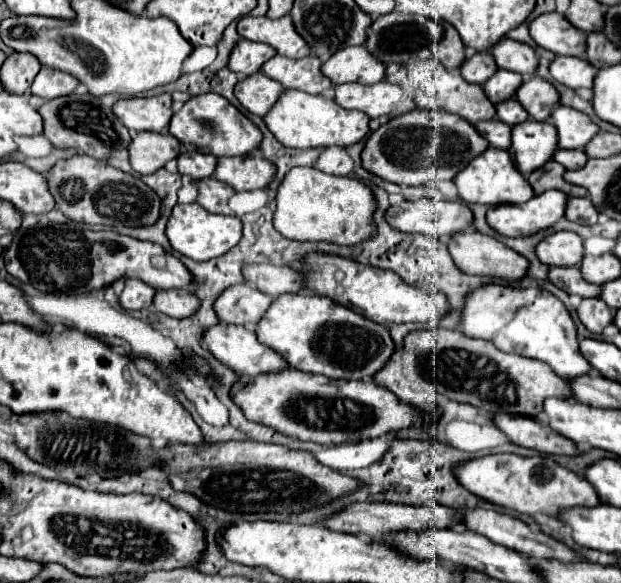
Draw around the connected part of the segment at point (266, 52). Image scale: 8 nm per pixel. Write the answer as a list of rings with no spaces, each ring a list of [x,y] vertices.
[[[240,40],[230,56],[230,70],[238,74],[238,78],[248,78],[250,74],[258,72],[264,62],[276,56],[276,50],[268,44]]]

